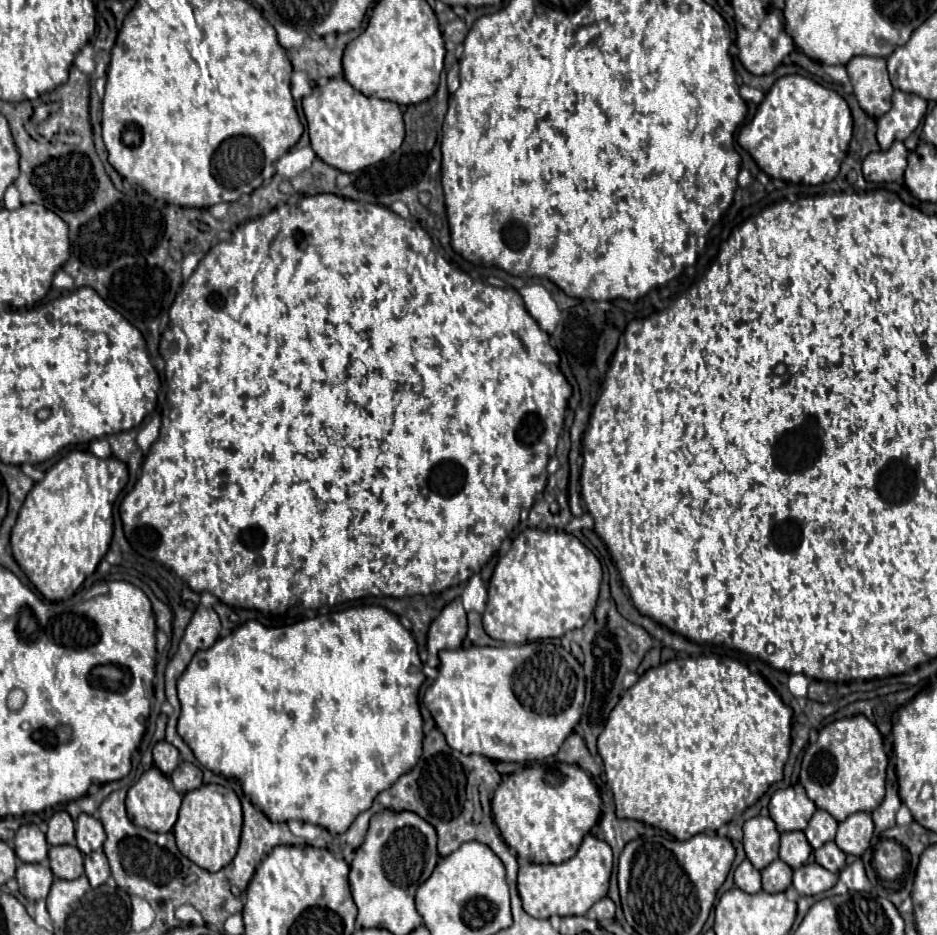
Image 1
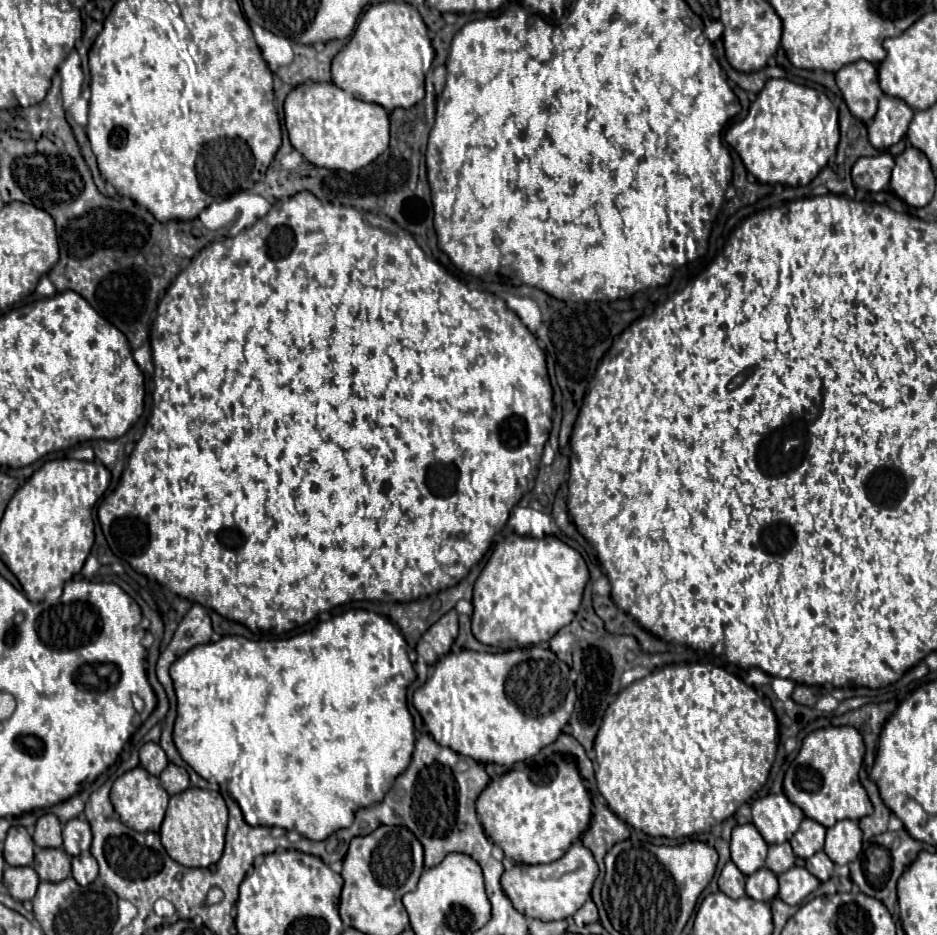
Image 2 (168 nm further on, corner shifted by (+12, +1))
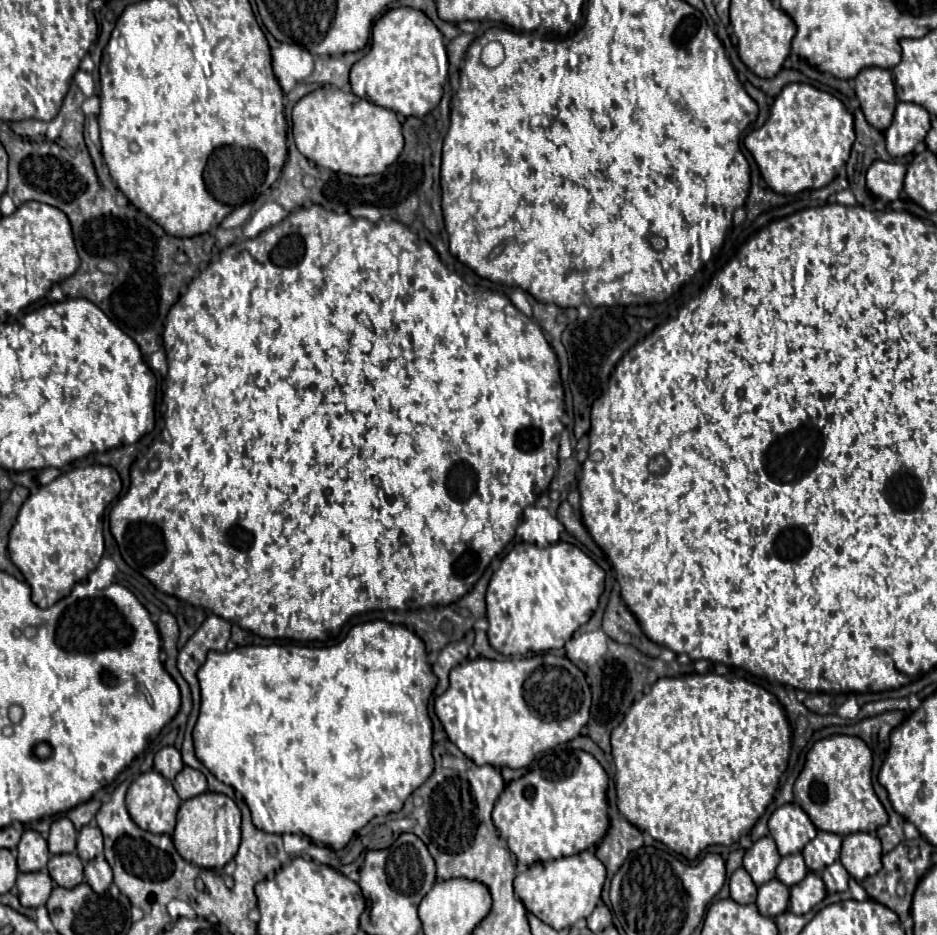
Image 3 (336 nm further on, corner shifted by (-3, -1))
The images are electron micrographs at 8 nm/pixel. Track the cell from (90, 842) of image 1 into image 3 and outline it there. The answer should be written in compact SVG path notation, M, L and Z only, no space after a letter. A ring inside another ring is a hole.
M83 826L77 836L77 854L83 862L93 860L103 850L103 834L97 826Z

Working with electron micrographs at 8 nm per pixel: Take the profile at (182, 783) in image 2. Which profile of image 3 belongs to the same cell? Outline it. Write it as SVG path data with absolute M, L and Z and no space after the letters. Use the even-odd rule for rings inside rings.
M185 766L177 774L177 778L173 780L173 788L181 796L181 800L189 800L189 798L199 796L199 794L203 794L207 790L207 780L205 780L203 772Z

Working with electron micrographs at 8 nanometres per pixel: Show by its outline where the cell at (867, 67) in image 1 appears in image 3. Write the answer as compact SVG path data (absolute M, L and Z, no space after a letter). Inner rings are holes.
M879 66L863 68L855 78L855 94L867 122L881 132L887 130L897 104L891 72Z

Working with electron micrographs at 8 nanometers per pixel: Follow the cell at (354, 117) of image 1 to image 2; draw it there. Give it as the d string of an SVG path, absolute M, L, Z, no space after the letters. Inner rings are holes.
M332 82L296 86L284 100L284 124L290 144L310 164L328 170L354 172L368 166L388 148L388 114L382 106L364 102Z

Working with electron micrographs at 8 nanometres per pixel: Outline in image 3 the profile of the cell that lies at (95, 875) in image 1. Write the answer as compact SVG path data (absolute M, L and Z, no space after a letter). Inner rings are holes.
M99 854L99 856L95 856L95 860L87 862L85 880L87 880L87 884L91 884L91 888L95 888L95 892L105 892L109 888L109 884L113 882L113 872L103 854Z

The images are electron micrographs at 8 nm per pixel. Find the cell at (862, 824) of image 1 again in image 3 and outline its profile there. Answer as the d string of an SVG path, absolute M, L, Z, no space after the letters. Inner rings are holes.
M855 832L843 836L841 864L845 870L863 880L881 870L881 840L873 832Z

